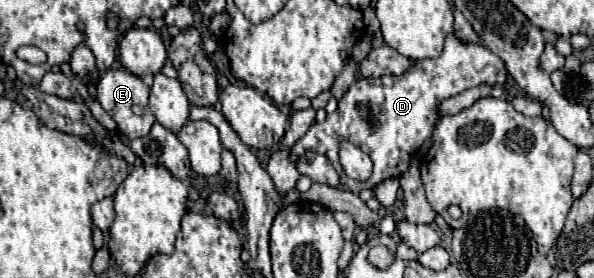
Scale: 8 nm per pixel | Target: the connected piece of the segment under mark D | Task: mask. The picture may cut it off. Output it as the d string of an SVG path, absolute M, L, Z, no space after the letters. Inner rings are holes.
M451 33L447 35L445 49L437 59L415 61L415 65L411 65L407 73L389 75L389 77L383 77L383 81L381 78L357 79L339 101L337 111L327 115L325 123L313 123L309 131L297 141L297 145L291 149L291 161L297 161L303 155L303 151L315 149L317 153L329 157L335 171L339 173L341 185L347 187L351 193L357 195L361 189L373 189L381 181L399 177L407 171L413 153L423 145L423 141L427 139L425 135L431 135L431 129L437 117L435 113L441 101L477 85L505 85L507 77L509 73L505 69L505 63L495 53L491 53L485 45L463 43ZM359 103L363 103L365 109L361 109ZM369 113L379 113L377 115L379 129L375 131L367 121ZM339 139L349 139L371 157L373 175L367 183L355 183L343 173L339 165L339 155L337 155Z

